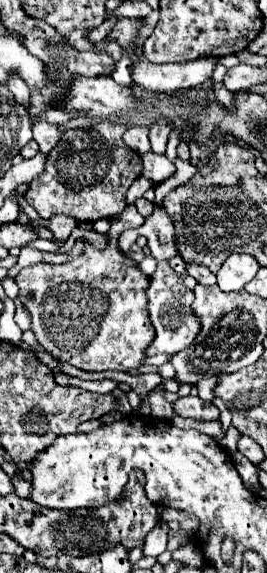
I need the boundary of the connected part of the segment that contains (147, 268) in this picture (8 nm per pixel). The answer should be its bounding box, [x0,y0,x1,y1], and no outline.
[138,246,157,277]

